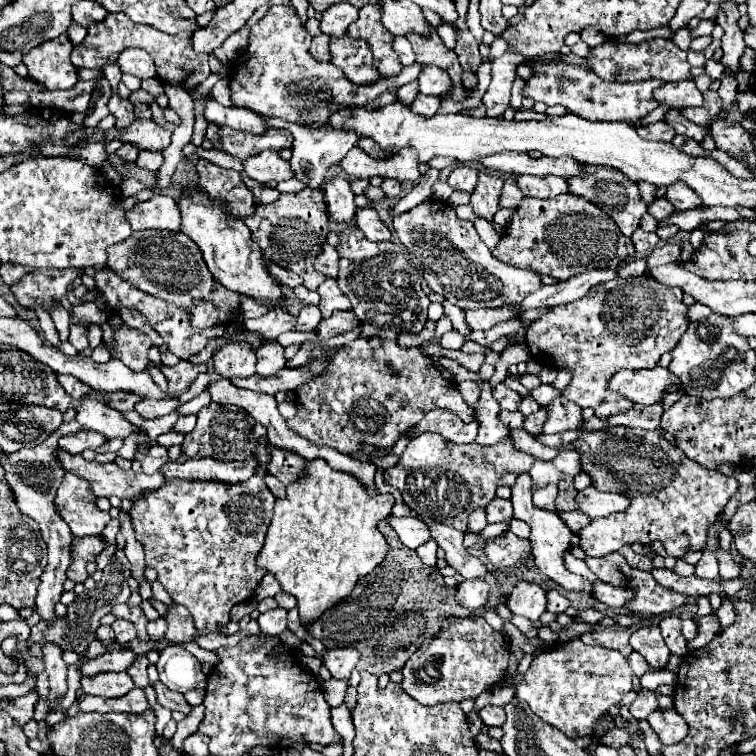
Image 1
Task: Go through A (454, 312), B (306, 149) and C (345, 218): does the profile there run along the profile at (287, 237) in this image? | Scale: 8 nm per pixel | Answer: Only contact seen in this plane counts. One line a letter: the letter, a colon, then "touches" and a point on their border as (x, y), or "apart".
A: apart
B: touches (313, 188)
C: touches (325, 203)

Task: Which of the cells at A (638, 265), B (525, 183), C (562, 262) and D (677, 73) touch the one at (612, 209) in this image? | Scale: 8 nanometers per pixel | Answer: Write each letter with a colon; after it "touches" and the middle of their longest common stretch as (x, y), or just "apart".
A: apart
B: touches (567, 184)
C: touches (601, 210)
D: apart

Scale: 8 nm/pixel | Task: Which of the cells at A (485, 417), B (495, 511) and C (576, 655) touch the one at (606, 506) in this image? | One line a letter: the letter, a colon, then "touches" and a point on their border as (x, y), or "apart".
A: apart
B: apart
C: apart

